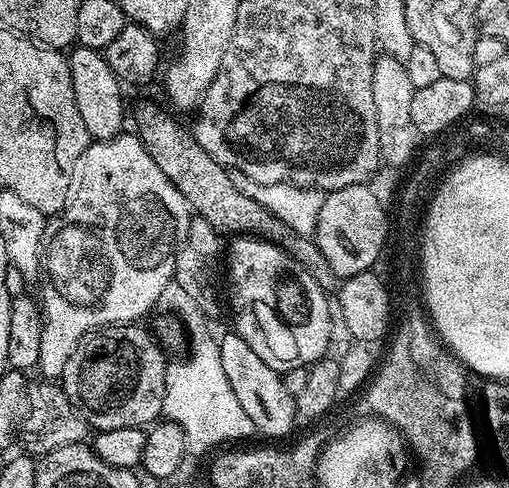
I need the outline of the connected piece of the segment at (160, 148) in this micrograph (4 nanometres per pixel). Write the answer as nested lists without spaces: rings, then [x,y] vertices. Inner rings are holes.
[[[148,102],[138,103],[136,111],[133,114],[131,111],[130,118],[131,121],[132,118],[136,121],[135,133],[140,135],[146,152],[150,152],[150,160],[154,160],[154,164],[162,168],[166,180],[170,180],[170,184],[174,184],[174,188],[182,192],[193,215],[206,220],[206,223],[212,225],[221,235],[236,236],[243,232],[248,236],[267,238],[268,241],[283,246],[296,262],[302,264],[302,268],[306,268],[306,272],[310,272],[310,276],[314,276],[316,283],[325,292],[337,289],[336,274],[330,264],[326,264],[326,256],[322,256],[315,241],[311,237],[295,234],[262,204],[256,203],[240,186],[236,187],[237,179],[225,170],[222,164],[218,164],[218,160],[214,160],[210,152],[202,149],[202,144],[194,140],[187,125],[179,126],[170,115],[155,110]]]

